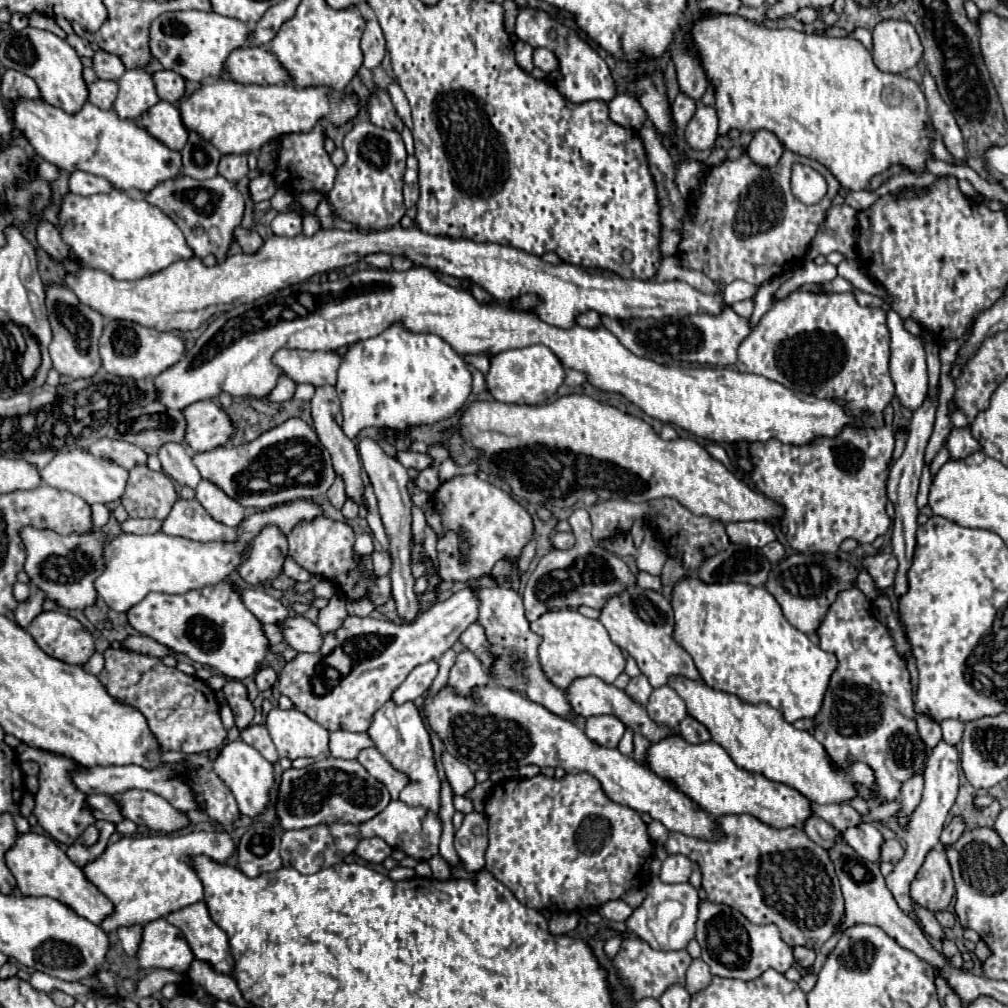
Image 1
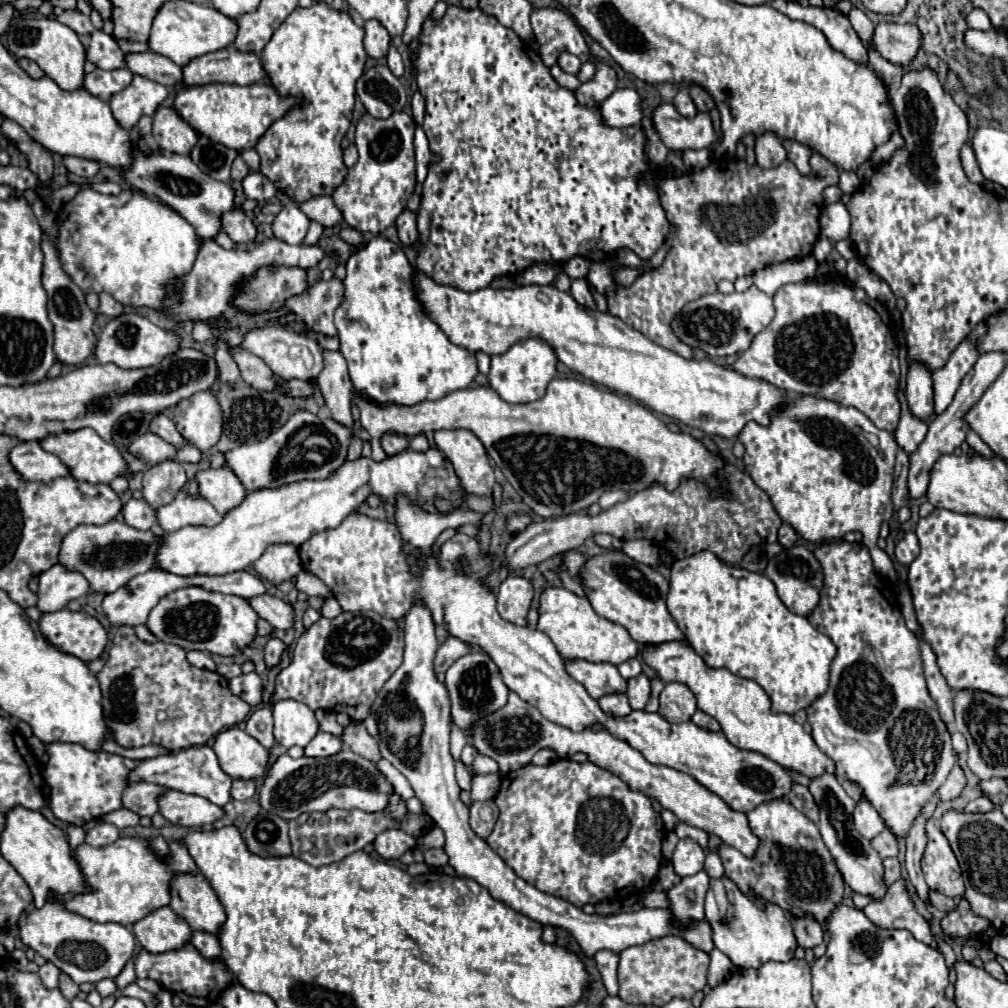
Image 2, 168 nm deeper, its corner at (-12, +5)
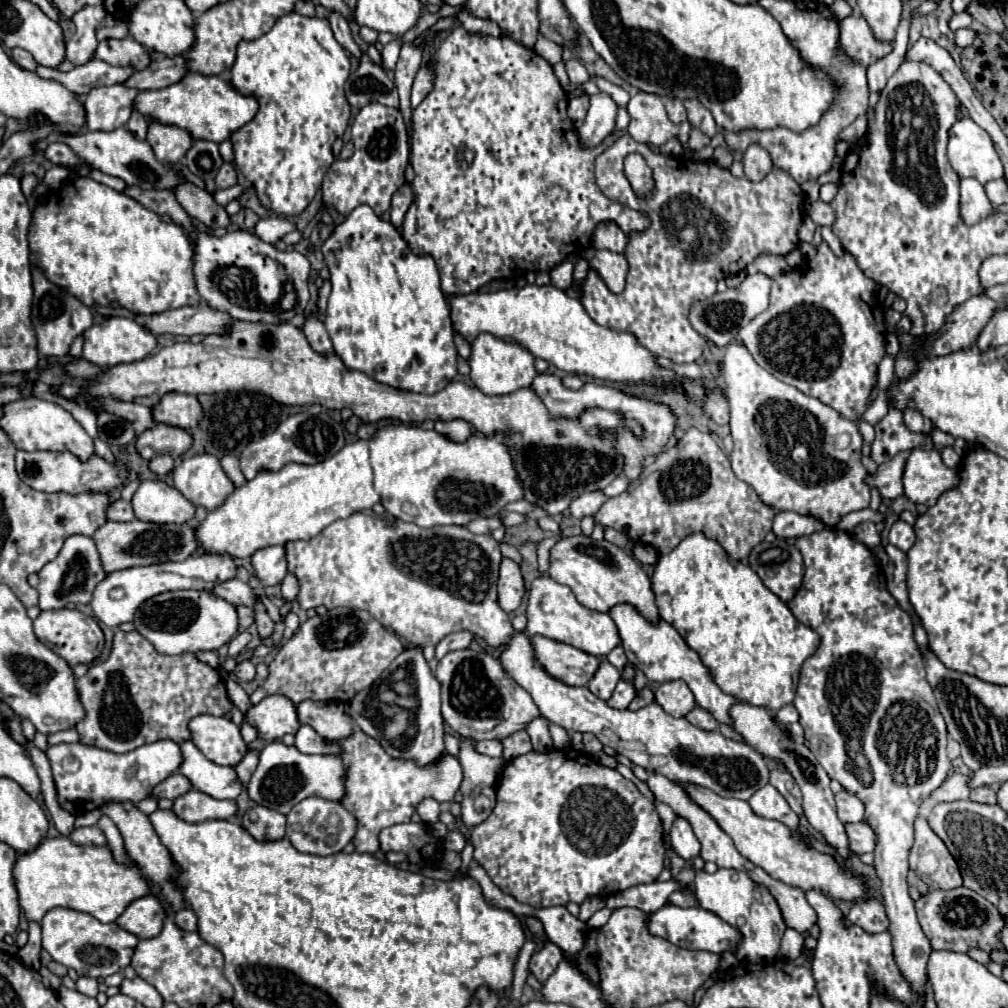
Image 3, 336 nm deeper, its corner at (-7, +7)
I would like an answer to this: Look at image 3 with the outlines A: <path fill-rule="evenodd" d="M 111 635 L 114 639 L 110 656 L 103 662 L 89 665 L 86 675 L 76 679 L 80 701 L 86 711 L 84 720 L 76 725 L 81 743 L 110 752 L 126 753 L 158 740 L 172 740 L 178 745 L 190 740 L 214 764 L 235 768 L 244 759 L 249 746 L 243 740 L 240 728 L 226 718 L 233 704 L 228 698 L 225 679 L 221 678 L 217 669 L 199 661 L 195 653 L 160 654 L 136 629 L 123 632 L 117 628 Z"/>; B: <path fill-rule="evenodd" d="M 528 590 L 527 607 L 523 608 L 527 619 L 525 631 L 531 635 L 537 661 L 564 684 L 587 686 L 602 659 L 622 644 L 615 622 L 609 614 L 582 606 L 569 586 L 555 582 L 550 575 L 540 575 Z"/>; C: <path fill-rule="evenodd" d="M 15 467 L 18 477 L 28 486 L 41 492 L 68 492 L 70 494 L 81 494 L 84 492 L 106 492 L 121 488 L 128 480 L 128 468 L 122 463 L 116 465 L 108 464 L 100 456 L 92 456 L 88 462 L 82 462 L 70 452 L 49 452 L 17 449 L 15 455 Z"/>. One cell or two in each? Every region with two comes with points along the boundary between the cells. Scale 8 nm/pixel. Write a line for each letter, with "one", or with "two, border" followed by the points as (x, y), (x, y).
A: two, border (225, 717), (223, 715), (216, 716), (207, 713), (196, 715), (187, 724), (191, 740)
B: two, border (531, 636), (535, 634), (544, 635), (556, 641), (577, 647), (601, 659)
C: one

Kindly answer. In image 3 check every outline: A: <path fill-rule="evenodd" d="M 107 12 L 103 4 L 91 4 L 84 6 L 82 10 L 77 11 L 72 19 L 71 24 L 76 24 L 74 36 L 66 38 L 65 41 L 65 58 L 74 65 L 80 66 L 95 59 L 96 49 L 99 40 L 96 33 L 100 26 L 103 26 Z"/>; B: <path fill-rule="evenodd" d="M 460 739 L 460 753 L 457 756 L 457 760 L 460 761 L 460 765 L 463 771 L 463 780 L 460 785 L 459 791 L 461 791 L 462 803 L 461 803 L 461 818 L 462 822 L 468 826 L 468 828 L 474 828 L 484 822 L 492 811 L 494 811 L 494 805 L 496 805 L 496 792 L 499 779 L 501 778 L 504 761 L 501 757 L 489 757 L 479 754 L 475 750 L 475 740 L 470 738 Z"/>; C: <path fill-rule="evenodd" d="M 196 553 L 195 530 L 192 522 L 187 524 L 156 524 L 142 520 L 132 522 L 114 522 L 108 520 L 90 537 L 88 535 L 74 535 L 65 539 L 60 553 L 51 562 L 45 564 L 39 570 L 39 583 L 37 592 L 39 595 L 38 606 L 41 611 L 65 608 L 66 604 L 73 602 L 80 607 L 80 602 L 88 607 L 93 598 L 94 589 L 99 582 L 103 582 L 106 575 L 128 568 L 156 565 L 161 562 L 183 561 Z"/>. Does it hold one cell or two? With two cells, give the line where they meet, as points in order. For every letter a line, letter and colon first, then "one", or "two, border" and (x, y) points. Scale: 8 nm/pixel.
A: one
B: one
C: two, border (91, 537), (102, 569), (107, 574)

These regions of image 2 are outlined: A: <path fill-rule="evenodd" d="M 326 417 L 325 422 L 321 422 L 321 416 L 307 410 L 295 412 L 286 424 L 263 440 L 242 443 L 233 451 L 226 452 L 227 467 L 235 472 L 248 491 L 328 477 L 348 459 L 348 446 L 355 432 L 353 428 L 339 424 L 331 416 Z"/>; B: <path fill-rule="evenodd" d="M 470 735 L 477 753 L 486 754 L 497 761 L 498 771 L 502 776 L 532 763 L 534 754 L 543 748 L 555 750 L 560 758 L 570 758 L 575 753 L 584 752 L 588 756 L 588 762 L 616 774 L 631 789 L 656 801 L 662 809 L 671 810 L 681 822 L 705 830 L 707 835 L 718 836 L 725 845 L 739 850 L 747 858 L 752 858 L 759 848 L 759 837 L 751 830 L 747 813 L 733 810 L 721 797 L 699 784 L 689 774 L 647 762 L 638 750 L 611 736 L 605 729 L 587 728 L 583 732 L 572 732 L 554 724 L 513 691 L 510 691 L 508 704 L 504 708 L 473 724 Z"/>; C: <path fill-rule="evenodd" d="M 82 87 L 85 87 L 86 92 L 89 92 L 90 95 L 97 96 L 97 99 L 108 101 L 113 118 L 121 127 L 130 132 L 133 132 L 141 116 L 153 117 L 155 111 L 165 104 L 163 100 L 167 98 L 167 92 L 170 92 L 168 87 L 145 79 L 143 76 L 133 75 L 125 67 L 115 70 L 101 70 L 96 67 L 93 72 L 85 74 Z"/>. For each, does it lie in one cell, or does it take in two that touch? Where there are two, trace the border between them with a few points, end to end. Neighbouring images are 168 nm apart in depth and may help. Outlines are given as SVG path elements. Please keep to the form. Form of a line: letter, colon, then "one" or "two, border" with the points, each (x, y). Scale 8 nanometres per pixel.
A: one
B: one
C: two, border (133, 75), (131, 81), (117, 91), (108, 101)

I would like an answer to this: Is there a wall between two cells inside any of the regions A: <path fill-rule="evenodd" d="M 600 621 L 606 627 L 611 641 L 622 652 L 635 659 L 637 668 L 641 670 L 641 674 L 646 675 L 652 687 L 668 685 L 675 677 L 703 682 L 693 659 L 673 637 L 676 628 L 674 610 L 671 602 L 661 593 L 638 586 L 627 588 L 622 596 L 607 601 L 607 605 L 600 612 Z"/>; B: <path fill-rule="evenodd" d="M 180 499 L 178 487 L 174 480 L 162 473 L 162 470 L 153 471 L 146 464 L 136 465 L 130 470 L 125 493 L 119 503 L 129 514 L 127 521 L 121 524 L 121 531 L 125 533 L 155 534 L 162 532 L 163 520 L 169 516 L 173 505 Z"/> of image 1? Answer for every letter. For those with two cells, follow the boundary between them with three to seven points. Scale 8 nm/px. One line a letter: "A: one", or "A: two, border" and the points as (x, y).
A: one
B: two, border (129, 518), (153, 517), (162, 520)

